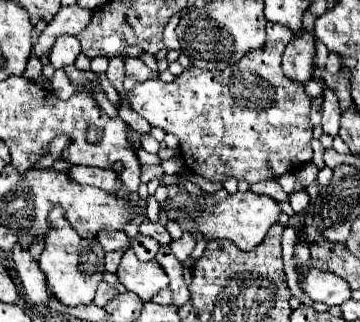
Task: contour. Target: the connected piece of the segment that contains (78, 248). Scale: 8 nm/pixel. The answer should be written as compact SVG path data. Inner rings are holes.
M53 208L51 210L51 232L47 232L45 236L45 248L43 254L39 258L39 266L45 274L45 284L47 290L53 298L57 298L63 306L87 306L93 302L95 290L99 286L99 282L103 280L103 248L97 240L83 240L73 228L71 224L67 224L63 210L61 208Z

